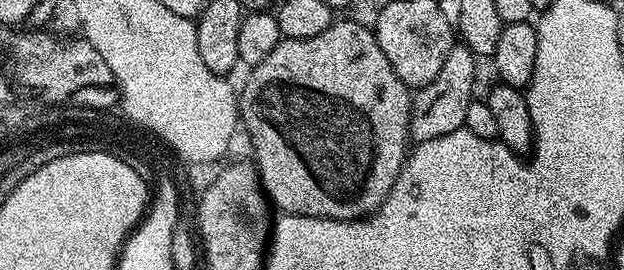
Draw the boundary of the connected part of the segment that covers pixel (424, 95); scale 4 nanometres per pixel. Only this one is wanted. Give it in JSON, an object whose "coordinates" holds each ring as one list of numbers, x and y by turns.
{"coordinates":[[452,45,449,56,445,56,445,64,441,64,441,72,437,72,437,76,433,76,429,84,414,91,411,100,412,143,422,144,429,140,437,140,441,136,449,136,464,129,469,104,476,97,475,62,477,63,477,55,468,46]]}

